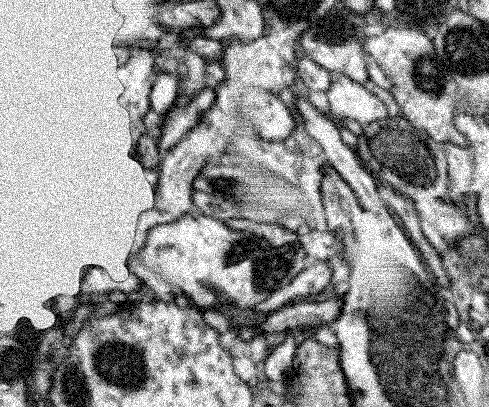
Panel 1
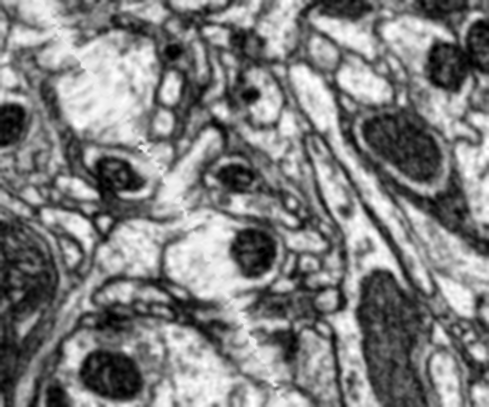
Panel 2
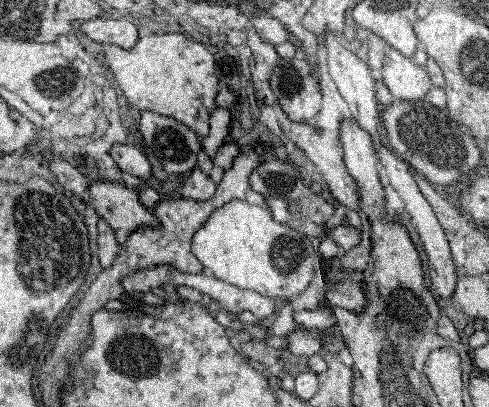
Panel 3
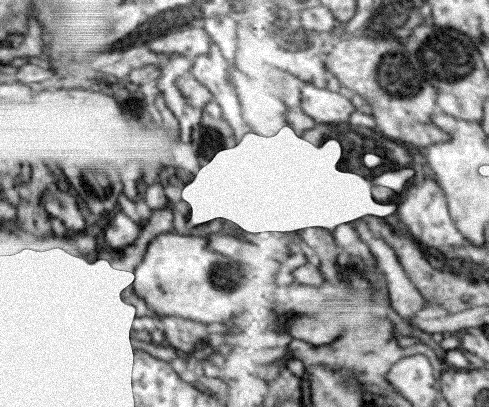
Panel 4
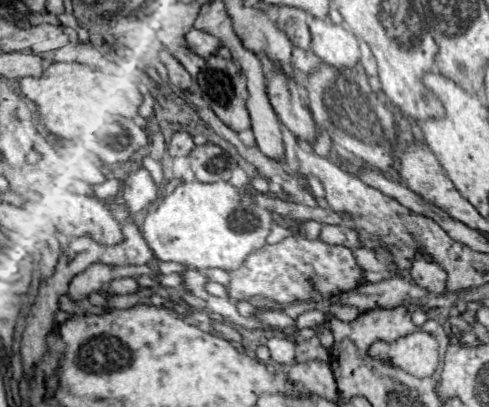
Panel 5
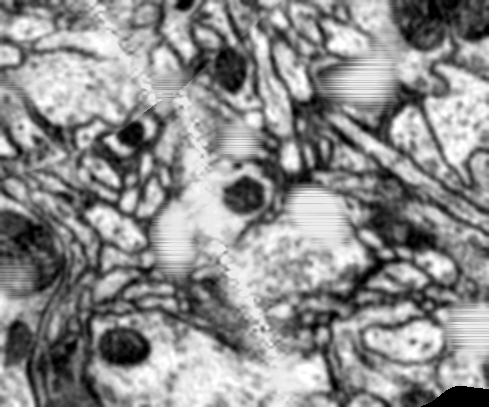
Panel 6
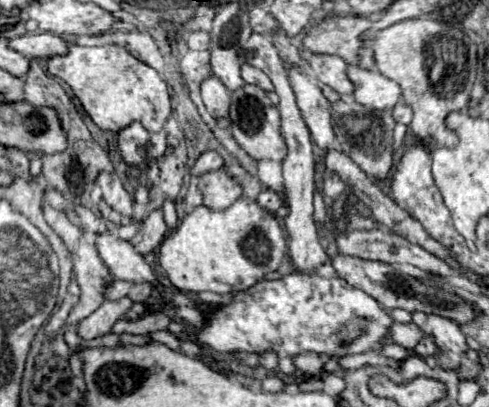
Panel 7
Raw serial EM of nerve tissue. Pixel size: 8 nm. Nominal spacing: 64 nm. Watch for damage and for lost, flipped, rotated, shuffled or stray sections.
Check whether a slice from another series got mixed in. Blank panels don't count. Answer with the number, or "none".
none

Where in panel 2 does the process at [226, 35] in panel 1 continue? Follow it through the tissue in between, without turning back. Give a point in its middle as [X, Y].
[241, 15]

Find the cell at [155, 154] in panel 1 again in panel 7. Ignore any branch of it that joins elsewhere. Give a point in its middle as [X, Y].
[208, 162]

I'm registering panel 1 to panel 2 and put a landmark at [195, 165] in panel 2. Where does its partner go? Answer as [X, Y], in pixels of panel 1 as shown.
[182, 171]

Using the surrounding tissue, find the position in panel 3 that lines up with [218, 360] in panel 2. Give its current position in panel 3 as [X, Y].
[232, 346]

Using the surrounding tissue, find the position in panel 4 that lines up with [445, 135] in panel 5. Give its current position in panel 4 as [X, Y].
[447, 156]

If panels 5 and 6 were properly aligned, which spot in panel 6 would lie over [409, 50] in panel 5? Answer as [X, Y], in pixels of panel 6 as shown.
[427, 48]

